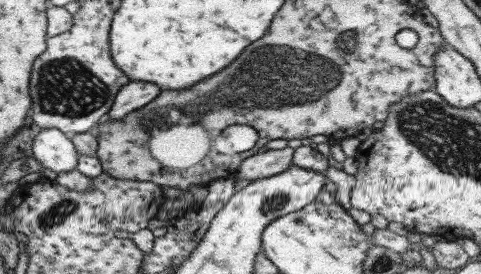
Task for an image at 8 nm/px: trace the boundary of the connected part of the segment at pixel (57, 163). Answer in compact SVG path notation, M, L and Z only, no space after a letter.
M40 129L32 139L32 156L53 173L73 171L77 165L78 153L69 136L59 129Z

